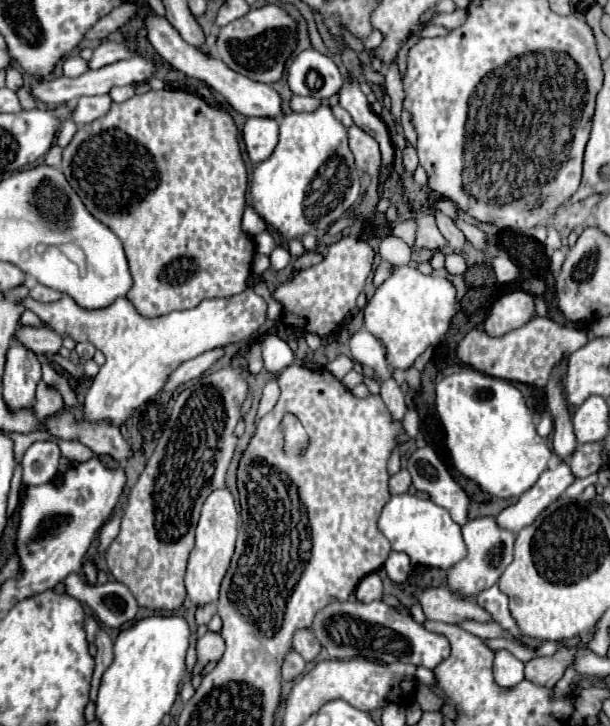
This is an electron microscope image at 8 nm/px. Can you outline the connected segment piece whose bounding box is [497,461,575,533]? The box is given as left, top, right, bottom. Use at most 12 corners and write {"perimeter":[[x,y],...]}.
{"perimeter":[[567,461],[541,473],[537,485],[497,515],[517,533],[531,525],[573,481]]}

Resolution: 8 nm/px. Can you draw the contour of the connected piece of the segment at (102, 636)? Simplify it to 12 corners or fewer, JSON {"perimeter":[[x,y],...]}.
{"perimeter":[[99,631],[91,701],[97,701],[101,673],[113,663],[113,641]]}

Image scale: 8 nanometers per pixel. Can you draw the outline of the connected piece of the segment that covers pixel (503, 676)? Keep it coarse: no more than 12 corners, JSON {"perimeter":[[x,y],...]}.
{"perimeter":[[495,651],[493,677],[501,689],[525,679],[523,663],[509,651]]}

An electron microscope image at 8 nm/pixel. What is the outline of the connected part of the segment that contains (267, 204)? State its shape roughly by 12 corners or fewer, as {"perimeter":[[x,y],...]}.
{"perimeter":[[327,103],[279,119],[255,167],[257,253],[327,231],[359,197]]}

